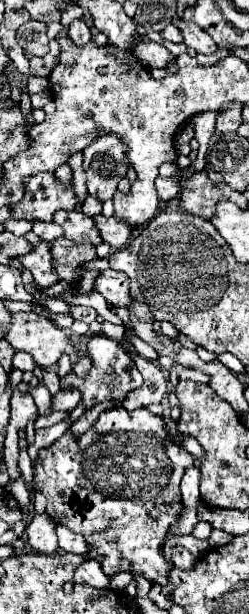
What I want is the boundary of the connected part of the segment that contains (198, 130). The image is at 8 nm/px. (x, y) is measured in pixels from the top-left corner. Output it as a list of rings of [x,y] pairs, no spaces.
[[[203,112],[201,116],[193,118],[193,128],[195,128],[195,138],[199,143],[197,160],[191,164],[191,170],[203,170],[207,165],[206,154],[209,148],[209,138],[213,136],[217,112]]]

